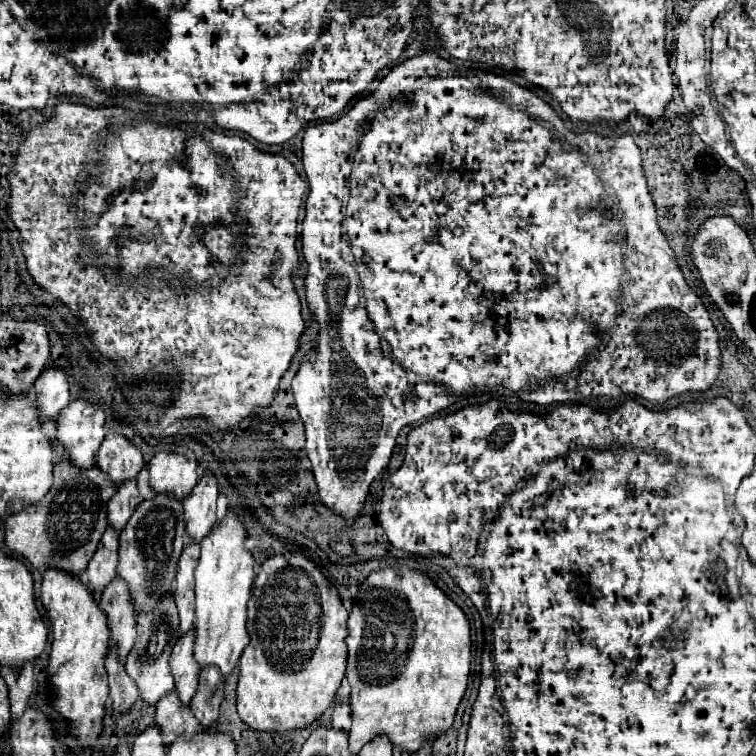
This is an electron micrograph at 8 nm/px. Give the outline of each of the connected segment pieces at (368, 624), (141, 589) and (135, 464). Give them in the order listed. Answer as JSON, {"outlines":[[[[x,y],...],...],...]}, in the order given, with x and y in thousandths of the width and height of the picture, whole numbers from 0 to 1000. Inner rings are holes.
{"outlines":[[[[522,745],[520,750],[507,750],[507,753],[491,755],[491,761],[475,774],[475,784],[470,790],[470,800],[467,800],[464,813],[462,813],[459,856],[462,856],[459,901],[464,906],[464,927],[462,930],[464,930],[464,948],[467,948],[467,959],[462,967],[462,993],[464,996],[472,996],[499,970],[509,970],[525,991],[552,993],[562,978],[570,978],[575,970],[583,970],[583,967],[597,962],[602,940],[604,940],[604,935],[615,919],[615,911],[618,911],[620,874],[623,874],[623,829],[620,829],[620,819],[615,816],[615,811],[578,776],[578,771],[562,755],[552,755],[552,753],[544,753],[538,747],[528,747],[528,745]]],[[[202,655],[192,660],[157,708],[157,750],[155,758],[171,771],[179,808],[202,806],[205,795],[229,776],[234,742],[245,721],[245,687],[242,665],[226,655]]],[[[144,573],[128,597],[131,620],[139,623],[152,642],[168,634],[179,634],[189,612],[192,610],[187,597],[163,575]]]]}

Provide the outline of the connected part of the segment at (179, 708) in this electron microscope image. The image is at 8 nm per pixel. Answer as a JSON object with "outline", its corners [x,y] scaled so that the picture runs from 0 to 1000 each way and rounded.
{"outline":[[[231,914],[221,917],[208,930],[205,956],[216,967],[216,983],[218,985],[229,983],[237,972],[245,972],[245,975],[255,972],[255,940],[250,933],[242,935],[242,930]]]}

